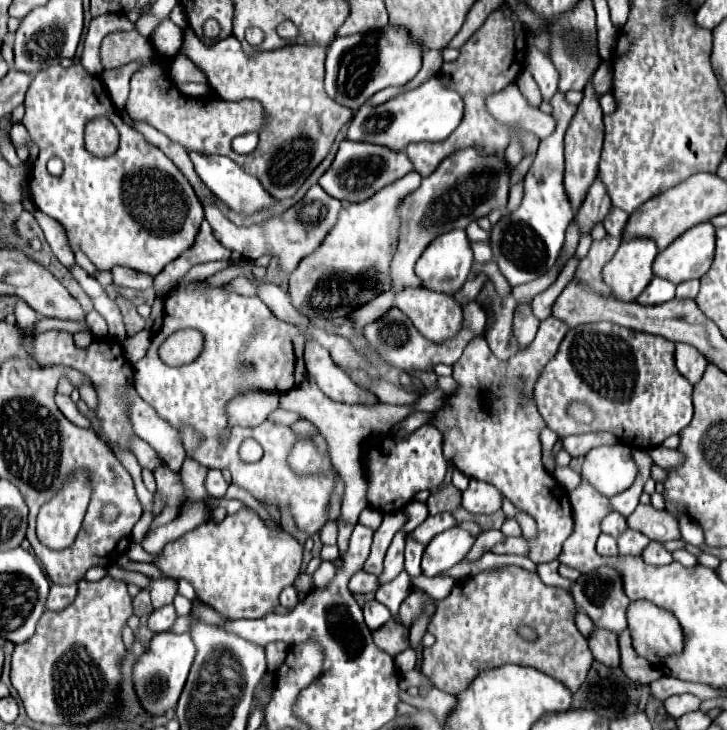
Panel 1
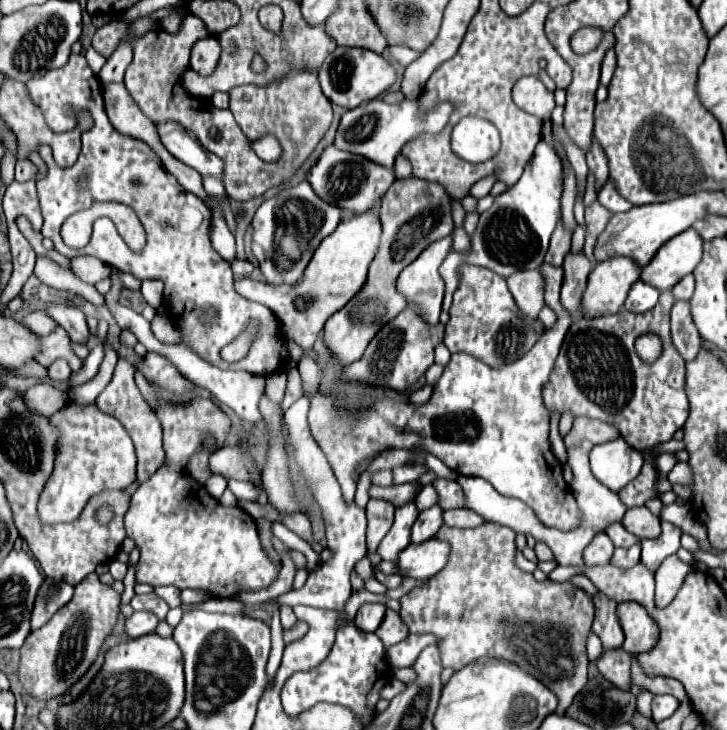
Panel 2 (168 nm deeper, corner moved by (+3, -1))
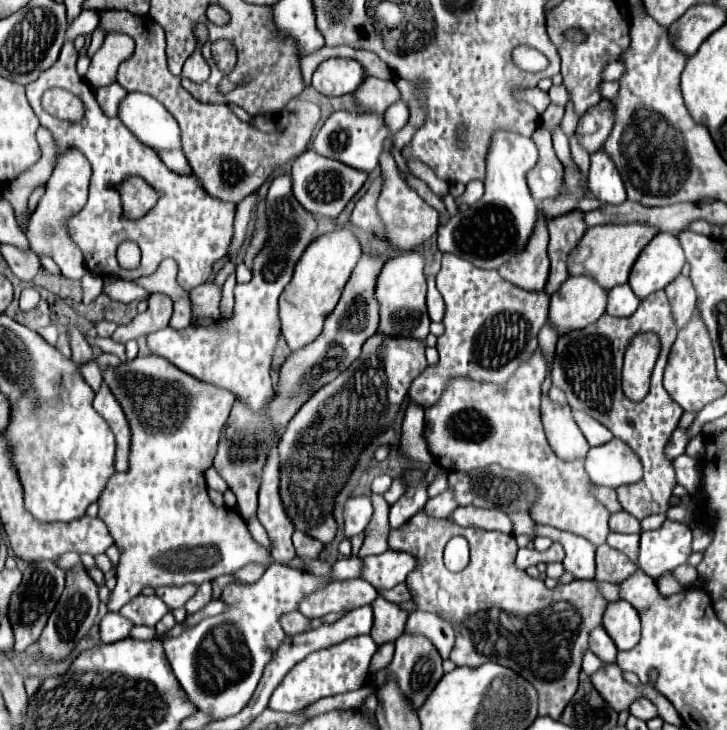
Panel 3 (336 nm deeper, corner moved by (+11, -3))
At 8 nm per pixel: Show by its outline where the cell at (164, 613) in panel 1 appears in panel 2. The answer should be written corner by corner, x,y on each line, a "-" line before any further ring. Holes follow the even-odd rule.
134,612
130,618
126,618
126,634
128,638
138,638
144,634
154,632
158,626
158,618
150,612

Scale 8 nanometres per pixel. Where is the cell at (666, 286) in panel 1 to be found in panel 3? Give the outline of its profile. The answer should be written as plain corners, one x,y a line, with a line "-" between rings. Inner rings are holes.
628,284
616,286
608,292
606,312
612,316
632,316
640,306
640,298
632,292

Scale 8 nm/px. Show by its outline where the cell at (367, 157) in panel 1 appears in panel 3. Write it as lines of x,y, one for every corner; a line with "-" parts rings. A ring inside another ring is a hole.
306,150
292,164
292,192
296,194
296,200
308,212
328,216
328,218
338,218
338,214
346,208
352,196
362,188
366,178
368,178
366,172
350,168
334,158
320,156
314,150

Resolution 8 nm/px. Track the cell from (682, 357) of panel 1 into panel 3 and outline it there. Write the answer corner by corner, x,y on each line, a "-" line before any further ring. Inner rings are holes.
680,274
664,290
666,290
666,296
668,296
670,306
672,306
672,316
674,316
676,328
682,330
690,322
692,312
696,308
696,292
694,292
694,286
692,286
690,278
686,278
686,276

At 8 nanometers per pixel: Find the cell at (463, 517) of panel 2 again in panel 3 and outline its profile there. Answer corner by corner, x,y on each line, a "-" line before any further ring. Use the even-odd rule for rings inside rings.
460,506
456,508
450,518
458,526
474,526
482,530
500,530
500,532
512,532
512,524
508,522
508,516
500,510
484,510
476,506

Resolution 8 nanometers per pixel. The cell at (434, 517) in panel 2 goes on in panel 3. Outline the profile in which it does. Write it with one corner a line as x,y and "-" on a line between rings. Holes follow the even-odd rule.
446,490
446,492
438,494
436,498
430,498
424,506
424,512
432,518
448,518
454,508
456,508
456,500
452,498
452,492

